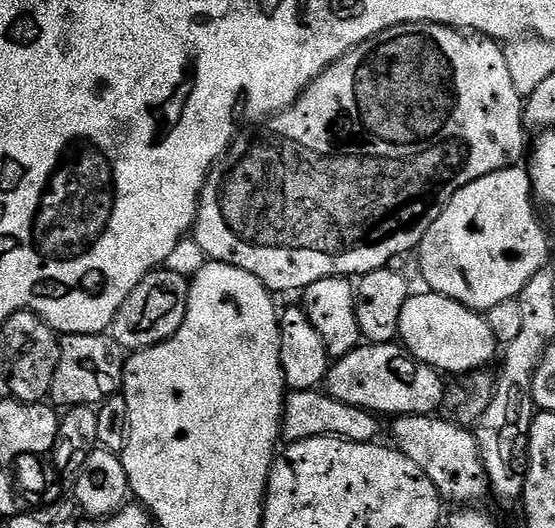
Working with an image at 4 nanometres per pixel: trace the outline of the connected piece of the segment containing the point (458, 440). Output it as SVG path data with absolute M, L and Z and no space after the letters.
M436 414L432 415L399 415L392 420L393 423L393 439L399 450L407 457L411 457L411 461L415 461L415 465L419 465L419 469L423 469L423 473L427 473L427 477L435 485L435 489L439 492L442 500L449 499L453 505L477 505L480 499L490 498L489 481L485 478L485 466L481 460L481 450L477 444L477 436L468 426L462 425L460 422L448 423L445 419L437 419Z

